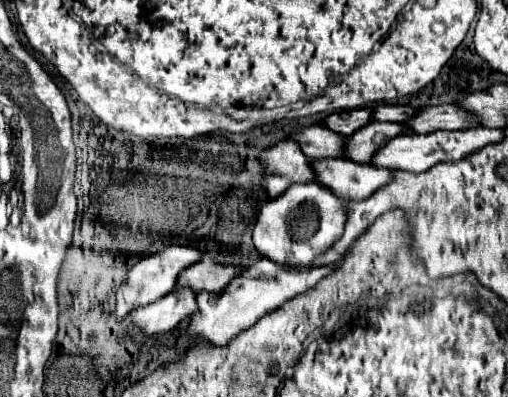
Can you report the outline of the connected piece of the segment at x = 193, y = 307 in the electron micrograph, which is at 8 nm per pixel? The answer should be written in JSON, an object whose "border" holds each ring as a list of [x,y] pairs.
{"border":[[[177,287],[173,289],[173,293],[161,297],[161,301],[135,309],[131,319],[139,327],[143,327],[147,335],[157,335],[175,329],[195,311],[197,311],[197,293],[193,293],[193,289]]]}

